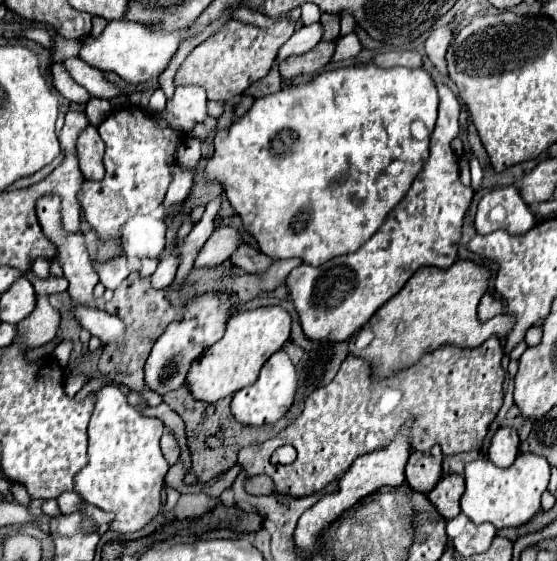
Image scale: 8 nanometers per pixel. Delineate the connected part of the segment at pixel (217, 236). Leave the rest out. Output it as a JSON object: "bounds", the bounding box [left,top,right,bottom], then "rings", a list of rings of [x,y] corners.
{"bounds":[194,226,246,268],"rings":[[[218,226],[194,260],[194,268],[214,268],[232,256],[238,246],[246,244],[234,226]]]}

